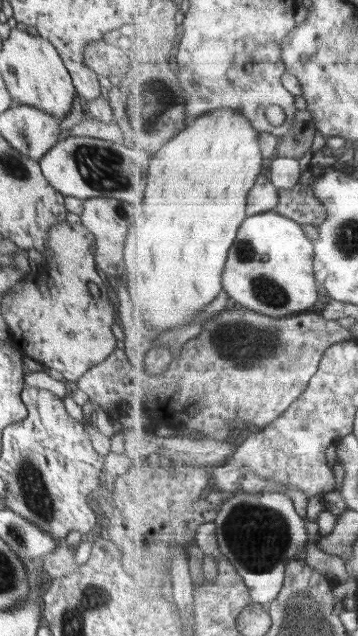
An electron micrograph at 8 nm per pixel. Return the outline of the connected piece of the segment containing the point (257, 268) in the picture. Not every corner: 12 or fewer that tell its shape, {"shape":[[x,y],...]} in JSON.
{"shape":[[278,210],[249,215],[225,290],[270,316],[311,310],[317,241]]}

